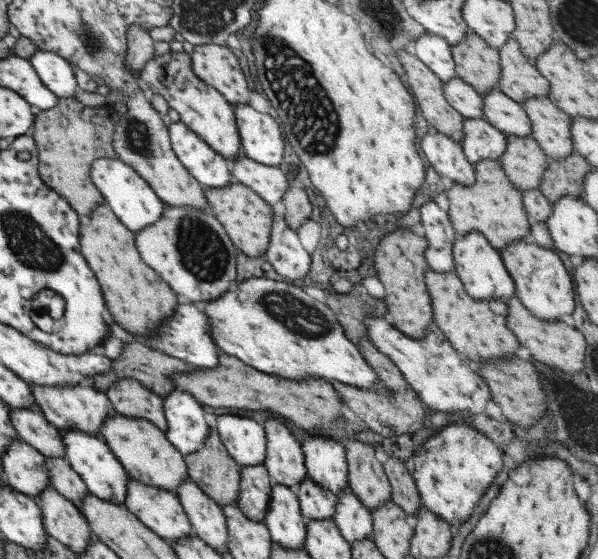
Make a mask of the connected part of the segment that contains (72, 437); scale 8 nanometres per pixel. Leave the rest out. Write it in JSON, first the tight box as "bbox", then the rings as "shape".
{"bbox":[59,430,128,505],"shape":[[[60,430],[59,432],[62,435],[62,443],[64,443],[64,459],[70,468],[80,475],[89,494],[100,498],[100,500],[108,500],[112,504],[124,505],[126,484],[128,484],[127,472],[122,468],[112,451],[107,448],[104,440],[78,430]]]}

